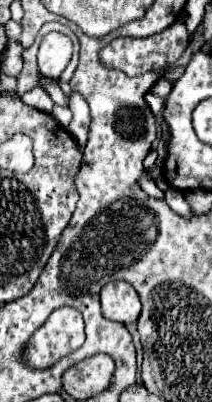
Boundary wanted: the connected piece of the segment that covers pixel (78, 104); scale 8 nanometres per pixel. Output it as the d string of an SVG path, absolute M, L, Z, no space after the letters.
M73 92L73 96L69 98L69 108L71 108L71 112L73 112L73 120L71 120L71 124L67 126L67 132L71 134L71 138L73 138L79 146L85 146L85 142L87 142L87 132L89 132L89 122L91 122L89 106L87 106L87 102L85 102L77 92Z

